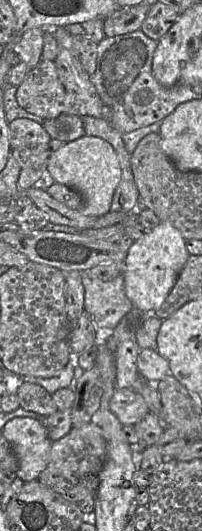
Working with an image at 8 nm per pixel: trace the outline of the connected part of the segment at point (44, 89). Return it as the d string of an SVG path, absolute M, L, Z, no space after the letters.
M42 60L17 87L16 99L27 112L43 119L63 113L76 114L72 97L60 81L54 61Z

